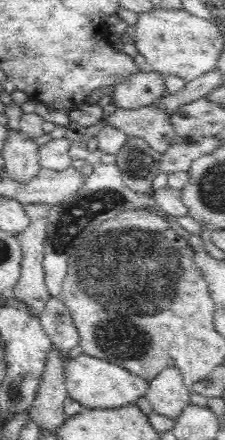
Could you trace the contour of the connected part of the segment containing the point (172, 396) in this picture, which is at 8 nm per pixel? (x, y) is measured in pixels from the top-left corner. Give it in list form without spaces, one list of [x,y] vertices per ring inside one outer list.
[[[170,366],[149,382],[145,398],[153,411],[176,421],[190,403],[191,394],[190,387],[184,385],[182,372],[177,367]]]

